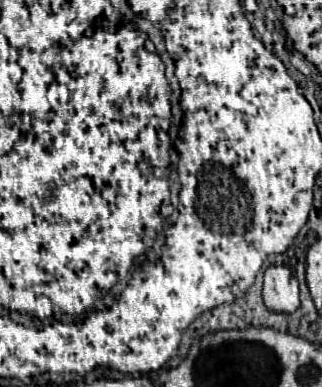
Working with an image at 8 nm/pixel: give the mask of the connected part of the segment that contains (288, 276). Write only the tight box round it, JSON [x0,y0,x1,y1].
[263,265,299,313]

